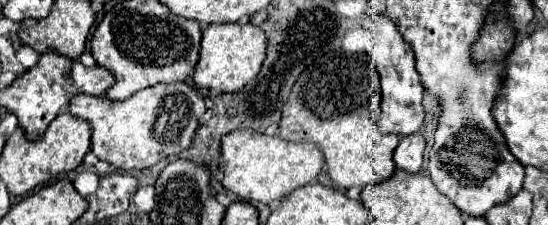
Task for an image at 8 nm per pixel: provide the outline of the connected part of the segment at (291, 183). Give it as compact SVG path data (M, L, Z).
M253 129L231 131L221 139L223 181L221 185L247 201L271 203L283 199L291 191L313 183L323 165L323 153L315 143L289 143L281 137L263 135Z

